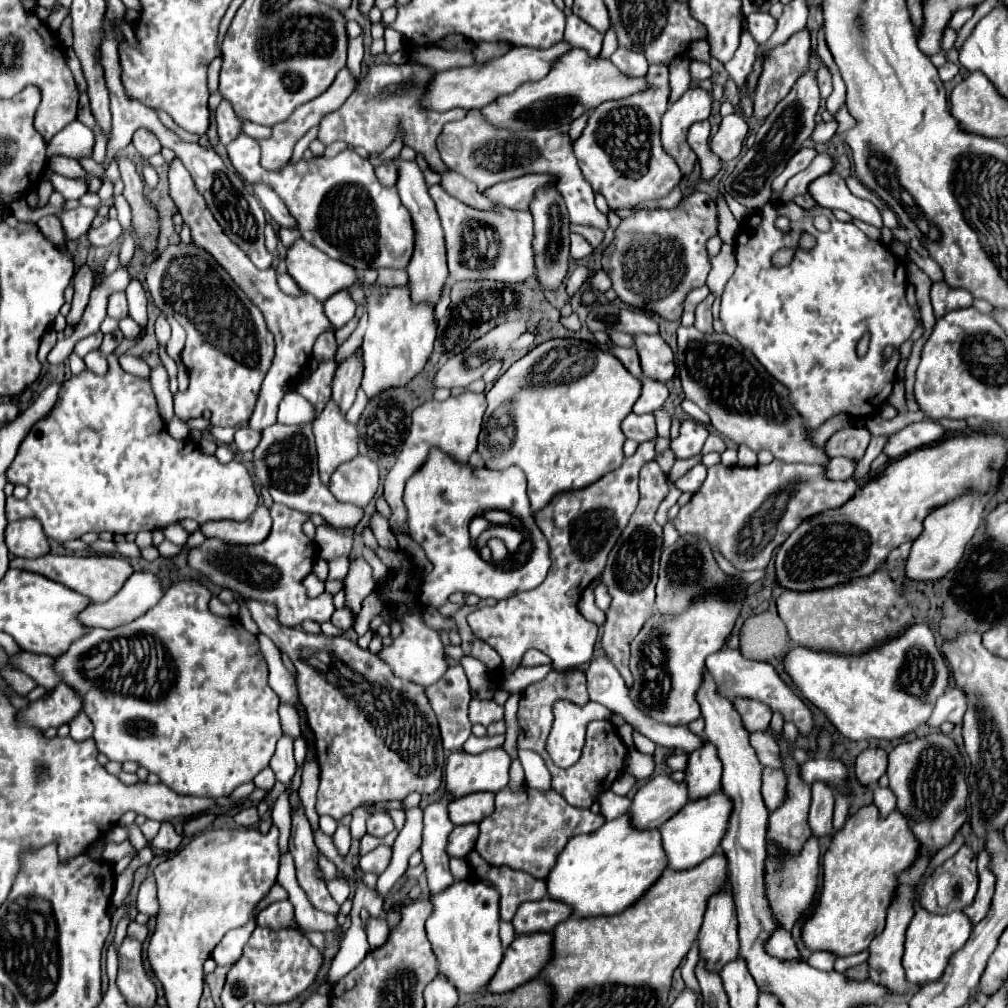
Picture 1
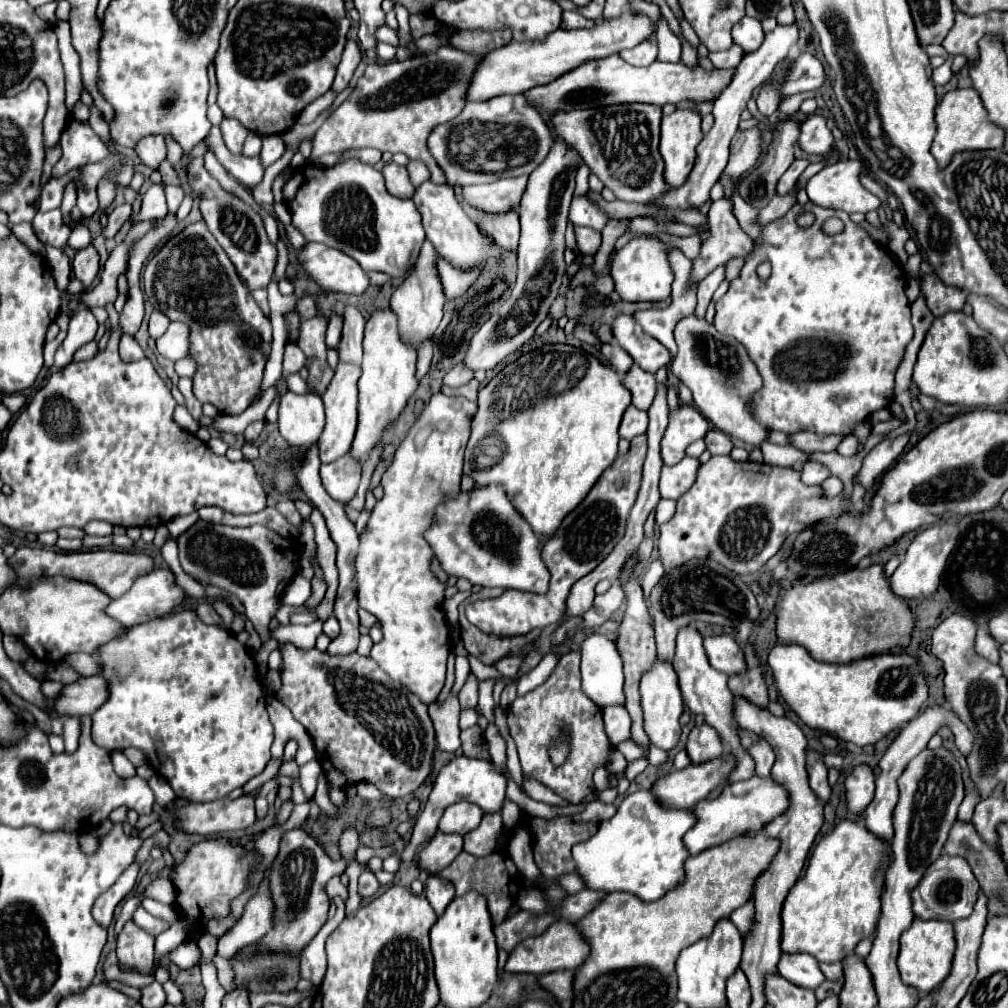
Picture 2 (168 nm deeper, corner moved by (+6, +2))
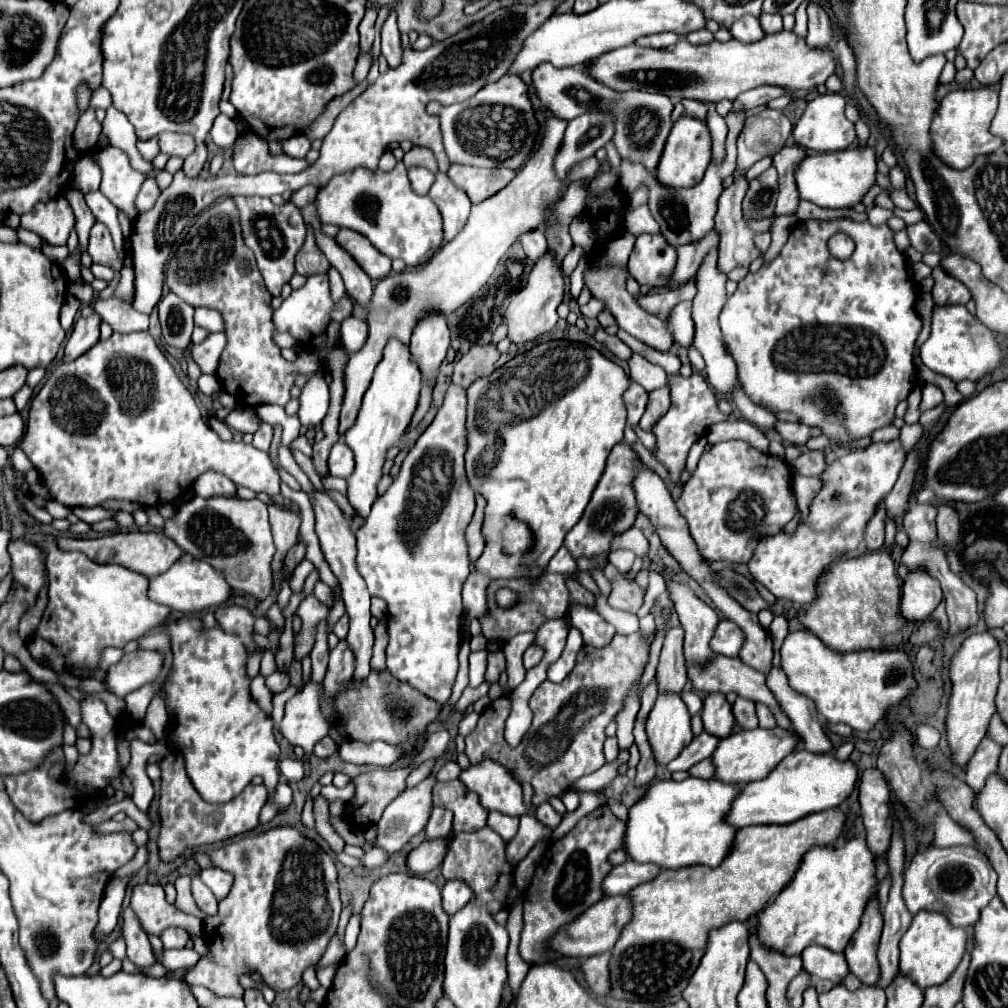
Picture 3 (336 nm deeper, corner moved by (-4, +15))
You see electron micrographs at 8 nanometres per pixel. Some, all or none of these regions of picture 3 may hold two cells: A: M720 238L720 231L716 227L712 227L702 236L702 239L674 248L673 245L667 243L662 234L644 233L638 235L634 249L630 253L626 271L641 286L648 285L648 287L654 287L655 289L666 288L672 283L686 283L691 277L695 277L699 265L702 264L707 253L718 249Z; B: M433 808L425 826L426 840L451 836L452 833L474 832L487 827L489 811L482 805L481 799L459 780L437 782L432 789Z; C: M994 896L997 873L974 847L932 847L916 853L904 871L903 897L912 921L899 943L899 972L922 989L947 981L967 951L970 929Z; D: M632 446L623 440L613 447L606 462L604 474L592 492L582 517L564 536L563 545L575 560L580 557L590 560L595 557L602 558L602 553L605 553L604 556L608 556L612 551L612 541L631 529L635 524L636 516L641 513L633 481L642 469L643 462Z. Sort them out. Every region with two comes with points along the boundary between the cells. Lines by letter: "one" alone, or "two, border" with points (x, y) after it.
A: two, border (676, 248), (676, 262), (671, 275), (673, 282)
B: two, border (434, 807), (443, 807), (450, 812), (450, 829), (452, 832)
C: two, border (912, 916), (922, 908), (938, 910), (953, 924), (969, 929)
D: one

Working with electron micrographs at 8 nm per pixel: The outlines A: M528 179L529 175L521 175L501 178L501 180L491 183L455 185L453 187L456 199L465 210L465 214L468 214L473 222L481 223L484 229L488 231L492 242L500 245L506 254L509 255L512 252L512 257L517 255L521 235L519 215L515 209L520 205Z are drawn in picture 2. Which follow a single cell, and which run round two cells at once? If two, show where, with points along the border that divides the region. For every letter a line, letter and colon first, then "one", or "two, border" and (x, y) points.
A: two, border (461, 185), (460, 194), (462, 198), (478, 210), (485, 212), (514, 210)

